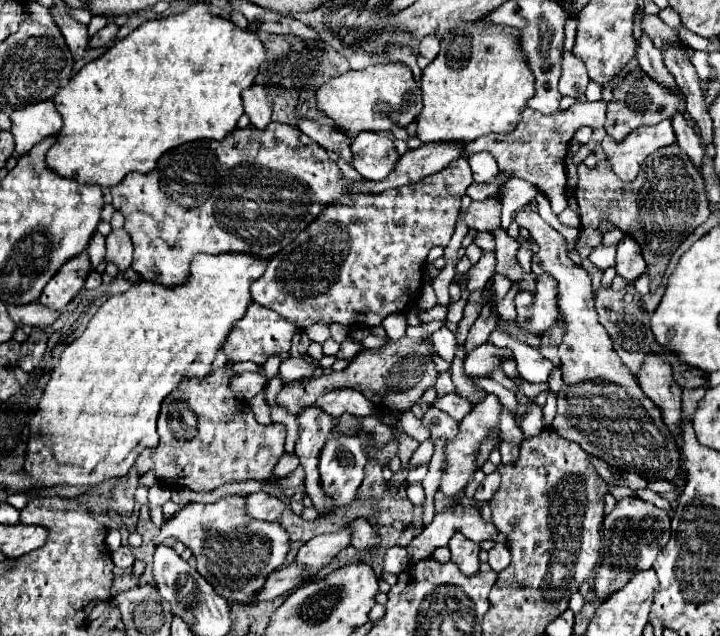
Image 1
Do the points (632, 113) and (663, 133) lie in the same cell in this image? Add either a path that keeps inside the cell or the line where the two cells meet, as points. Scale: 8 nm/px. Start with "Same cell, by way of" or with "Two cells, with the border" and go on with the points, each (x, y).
Two cells, with the border (607, 135), (620, 143), (626, 136), (629, 136), (638, 128), (655, 126), (667, 119), (671, 119)

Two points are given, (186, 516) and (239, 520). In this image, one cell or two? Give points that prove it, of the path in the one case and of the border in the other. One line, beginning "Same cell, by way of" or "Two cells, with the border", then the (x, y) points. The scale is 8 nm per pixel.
Same cell, by way of (222, 517)

